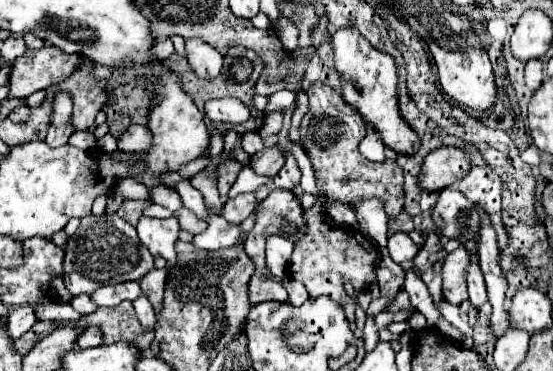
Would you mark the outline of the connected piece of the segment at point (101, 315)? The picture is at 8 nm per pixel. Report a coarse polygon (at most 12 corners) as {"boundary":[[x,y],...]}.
{"boundary":[[131,301],[99,307],[77,321],[55,321],[57,327],[99,327],[103,343],[135,343],[147,351],[153,331],[143,331]]}

